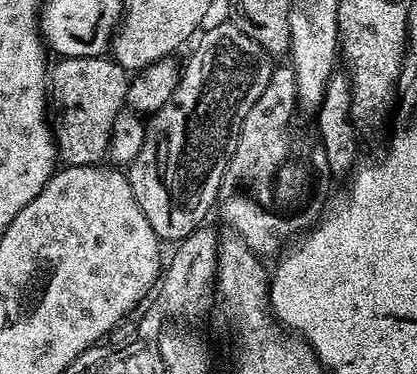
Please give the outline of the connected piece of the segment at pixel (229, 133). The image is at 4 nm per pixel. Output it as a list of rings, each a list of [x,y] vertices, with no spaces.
[[[236,23],[214,25],[206,34],[204,33],[197,38],[197,41],[199,40],[198,46],[195,47],[194,54],[190,57],[190,62],[184,65],[184,68],[181,70],[176,91],[172,91],[168,103],[164,103],[164,107],[160,107],[160,111],[147,121],[144,147],[140,147],[140,155],[136,155],[136,159],[128,167],[132,195],[136,195],[136,203],[140,203],[140,207],[152,227],[152,231],[163,242],[174,241],[173,243],[181,243],[203,228],[202,220],[209,215],[210,208],[213,205],[215,208],[218,201],[220,183],[224,179],[224,171],[232,159],[232,151],[236,151],[236,139],[240,131],[240,123],[244,119],[244,115],[248,115],[248,111],[252,111],[252,103],[256,103],[256,99],[260,99],[260,91],[264,91],[264,87],[268,87],[268,79],[270,78],[270,70],[272,68],[272,62],[270,62],[272,61],[271,54],[266,53],[264,47],[260,47],[260,43],[256,43],[256,39],[252,39]]]

